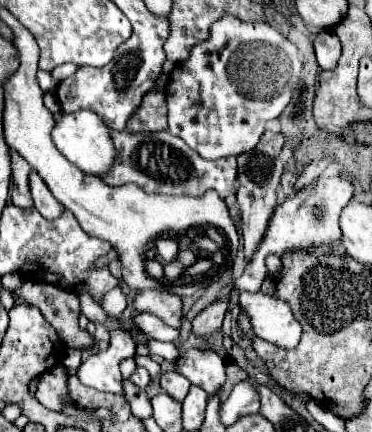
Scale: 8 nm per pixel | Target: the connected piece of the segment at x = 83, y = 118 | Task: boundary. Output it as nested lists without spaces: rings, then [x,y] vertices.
[[[82,109],[76,113],[60,113],[58,121],[52,127],[52,141],[56,149],[84,173],[100,177],[114,165],[116,149],[110,141],[110,129],[104,127],[102,119],[92,111]]]

